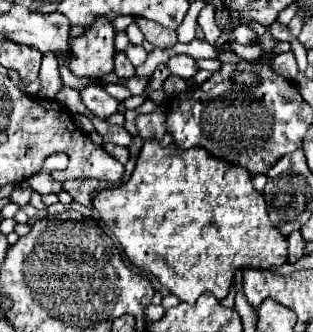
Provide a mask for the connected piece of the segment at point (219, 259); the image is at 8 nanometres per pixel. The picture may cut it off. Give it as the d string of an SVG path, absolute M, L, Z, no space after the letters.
M147 139L145 145L141 147L139 151L139 159L137 159L137 165L135 165L135 171L133 175L129 177L129 181L125 185L109 185L101 191L97 191L93 195L93 209L99 213L101 221L113 231L113 235L117 237L117 241L121 243L127 259L137 265L139 269L151 273L153 277L159 279L159 283L169 289L175 297L179 297L179 301L185 301L185 303L195 303L197 297L205 291L213 293L219 301L227 297L229 289L231 289L231 283L233 283L233 275L237 269L243 269L243 267L259 267L259 269L271 269L273 265L283 265L287 261L287 239L283 239L283 235L279 233L279 229L275 229L269 221L269 215L267 215L267 205L265 205L265 199L261 193L257 193L253 189L253 183L251 183L251 175L247 173L247 169L239 167L239 165L227 165L225 161L209 155L203 147L193 147L193 149L177 149L175 145L169 145L169 147L161 147L157 139Z

